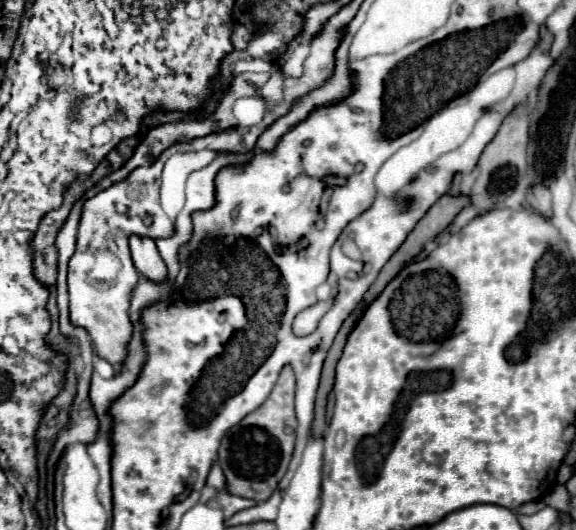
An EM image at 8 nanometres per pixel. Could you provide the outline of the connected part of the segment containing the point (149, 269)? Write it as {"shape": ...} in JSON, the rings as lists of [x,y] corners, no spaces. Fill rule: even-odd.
{"shape":[[[131,235],[129,245],[131,245],[133,263],[139,271],[139,275],[143,275],[151,281],[165,281],[167,279],[167,267],[163,263],[153,239],[147,239],[141,235]]]}

